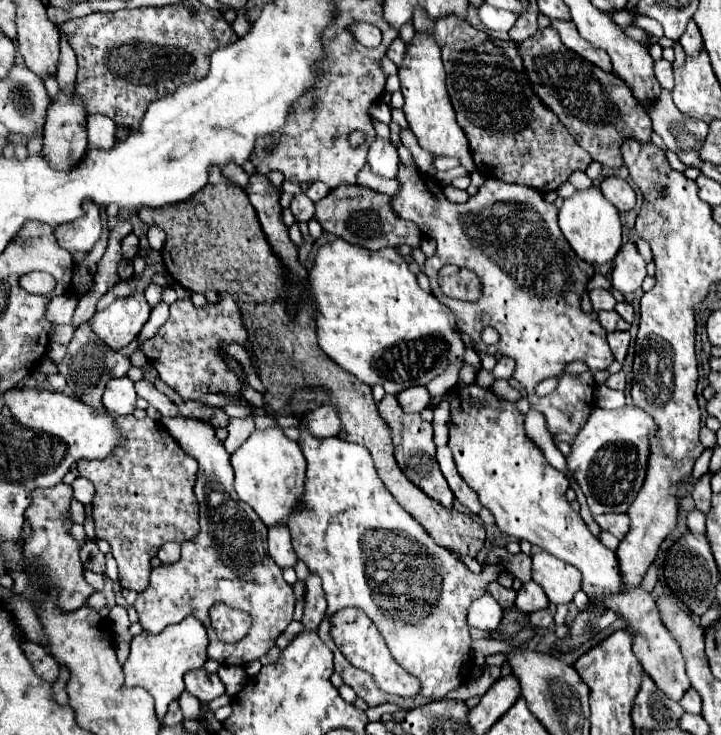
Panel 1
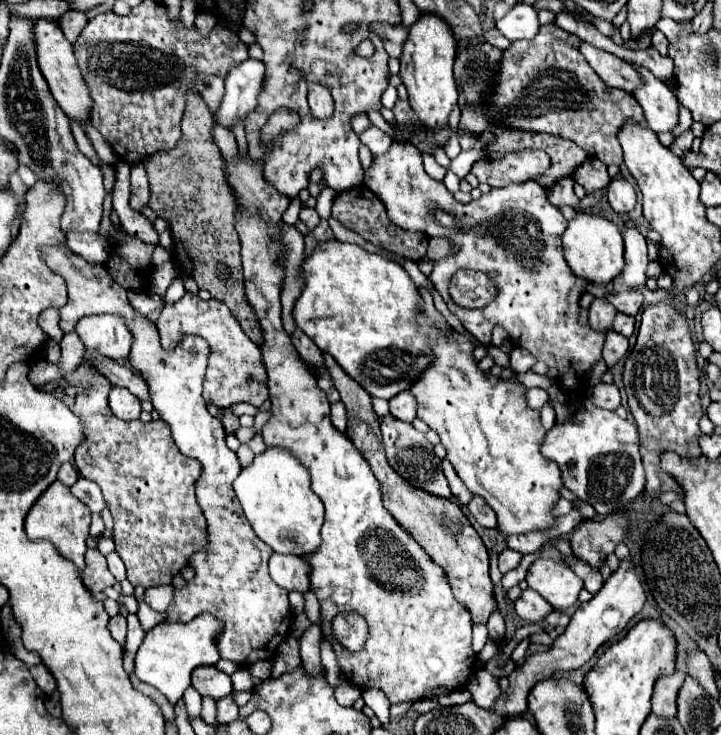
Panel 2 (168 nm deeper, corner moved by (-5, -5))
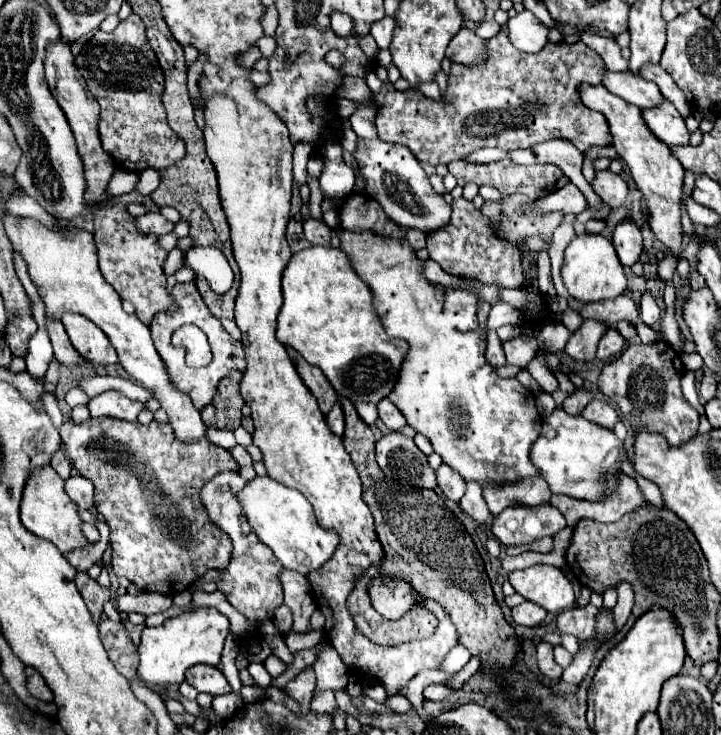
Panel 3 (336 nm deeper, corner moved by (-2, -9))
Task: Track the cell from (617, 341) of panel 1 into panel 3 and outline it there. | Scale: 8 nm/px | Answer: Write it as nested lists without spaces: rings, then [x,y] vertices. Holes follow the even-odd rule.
[[[609,328],[609,330],[605,332],[605,336],[601,338],[601,342],[599,342],[597,358],[599,358],[599,360],[613,360],[615,356],[621,354],[623,346],[625,346],[623,336],[619,336],[619,332],[617,332],[615,328]]]

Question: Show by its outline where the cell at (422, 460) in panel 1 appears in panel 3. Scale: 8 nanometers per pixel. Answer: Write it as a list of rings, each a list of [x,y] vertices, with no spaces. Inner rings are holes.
[[[389,432],[377,442],[377,464],[385,476],[405,486],[437,488],[437,474],[429,466],[427,456],[417,450],[413,438],[401,432]]]

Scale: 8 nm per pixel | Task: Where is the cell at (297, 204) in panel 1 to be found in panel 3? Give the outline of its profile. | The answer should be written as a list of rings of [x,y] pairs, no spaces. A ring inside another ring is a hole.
[[[305,220],[303,224],[303,232],[305,232],[305,238],[311,242],[311,244],[321,244],[321,246],[329,246],[329,228],[319,222],[319,220]]]

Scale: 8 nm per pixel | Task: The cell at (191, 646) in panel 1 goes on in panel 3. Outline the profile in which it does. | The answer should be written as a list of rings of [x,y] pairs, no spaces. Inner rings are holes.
[[[197,608],[193,612],[183,612],[181,616],[165,620],[161,626],[145,628],[139,644],[139,668],[137,676],[151,686],[173,686],[185,680],[185,670],[195,664],[219,666],[225,636],[229,634],[229,620],[215,608]]]

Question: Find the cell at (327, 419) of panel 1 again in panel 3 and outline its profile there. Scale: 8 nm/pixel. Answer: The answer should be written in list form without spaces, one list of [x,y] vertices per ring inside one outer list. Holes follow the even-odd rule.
[[[335,404],[335,406],[331,408],[331,412],[325,416],[325,420],[327,420],[327,426],[331,428],[333,434],[343,436],[343,410],[341,410],[339,404]]]

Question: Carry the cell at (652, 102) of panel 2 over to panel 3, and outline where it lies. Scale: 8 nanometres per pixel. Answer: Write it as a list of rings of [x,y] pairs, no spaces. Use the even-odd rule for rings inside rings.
[[[663,100],[653,108],[643,108],[641,116],[647,128],[667,146],[689,144],[689,132],[685,128],[685,120],[669,100]]]

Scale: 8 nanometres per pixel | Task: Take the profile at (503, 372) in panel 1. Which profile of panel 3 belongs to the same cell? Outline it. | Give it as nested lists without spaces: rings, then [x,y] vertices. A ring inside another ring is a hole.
[[[517,336],[509,342],[503,342],[503,350],[507,356],[507,364],[527,368],[527,364],[535,358],[539,350],[539,342],[529,336]]]

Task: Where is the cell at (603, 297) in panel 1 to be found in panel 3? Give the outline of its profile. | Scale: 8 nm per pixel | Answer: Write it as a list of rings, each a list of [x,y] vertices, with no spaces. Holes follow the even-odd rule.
[[[583,320],[581,328],[571,336],[571,340],[565,346],[565,352],[579,362],[589,362],[595,358],[597,352],[597,344],[601,340],[601,336],[607,332],[607,328],[611,328],[609,324],[597,322],[597,320]]]

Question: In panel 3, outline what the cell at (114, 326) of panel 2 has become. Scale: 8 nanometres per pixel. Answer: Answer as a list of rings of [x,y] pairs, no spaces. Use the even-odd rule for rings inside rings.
[[[67,314],[61,318],[71,344],[77,348],[81,356],[91,360],[93,364],[115,364],[117,362],[117,352],[111,346],[109,338],[105,332],[87,320],[85,316],[79,314]]]

